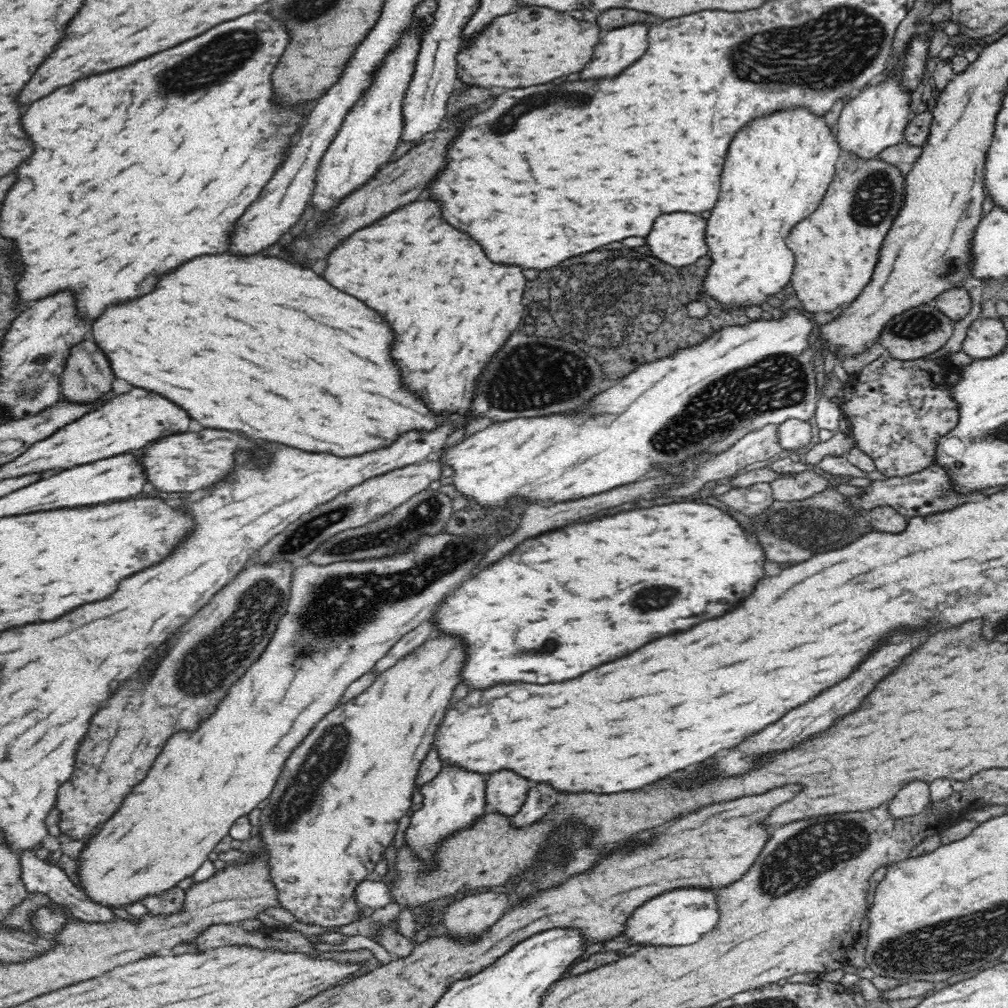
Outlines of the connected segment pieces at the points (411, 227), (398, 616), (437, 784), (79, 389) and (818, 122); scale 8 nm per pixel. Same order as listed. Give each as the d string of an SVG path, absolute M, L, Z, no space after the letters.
M424 200L424 202L412 202L396 212L392 212L390 216L378 220L372 226L366 226L358 232L354 232L350 238L346 238L326 260L326 270L322 274L334 288L362 300L366 306L374 308L380 316L384 316L384 320L388 320L392 332L394 332L394 344L390 350L390 356L394 360L394 364L400 368L402 374L402 382L408 390L412 390L428 408L436 410L436 414L440 412L448 412L448 414L468 414L468 408L474 400L474 390L476 390L476 380L478 376L484 372L484 368L488 366L488 362L494 358L494 354L506 344L508 336L512 334L512 330L518 328L518 324L524 318L524 306L522 306L522 292L524 292L524 274L518 266L498 266L492 264L482 250L478 250L478 244L464 232L458 232L456 228L452 228L450 224L442 222L440 218L440 208L436 202L432 200Z
M440 532L436 536L422 536L402 554L332 562L328 566L304 562L295 567L286 614L278 622L278 630L262 656L234 682L226 698L218 702L214 714L198 730L178 732L166 742L148 778L134 786L120 810L87 838L79 856L82 890L102 906L122 908L144 896L170 890L180 880L192 876L234 822L270 796L284 760L300 746L314 724L340 702L346 688L370 672L402 636L431 618L438 602L474 574L484 552L488 552L488 544L482 540Z
M446 766L436 778L432 778L422 788L424 804L420 810L412 814L410 828L406 830L406 844L426 862L432 860L432 848L438 846L438 842L444 840L444 836L450 836L458 832L460 828L472 826L478 816L484 814L484 802L486 802L486 780L482 774L466 772L460 766Z
M95 341L74 345L61 374L61 397L66 401L90 404L112 390L115 376L106 353Z
M806 108L774 112L764 118L756 118L738 130L726 154L720 198L706 224L706 245L712 262L704 282L704 294L732 310L746 308L750 304L758 306L790 282L794 254L786 248L786 236L794 224L810 216L822 202L834 178L840 153L835 132L826 125L823 116Z

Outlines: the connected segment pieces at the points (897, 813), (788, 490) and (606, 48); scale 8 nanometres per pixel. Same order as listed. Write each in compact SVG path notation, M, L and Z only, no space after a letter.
M912 782L908 786L904 786L896 798L888 804L888 812L894 818L909 817L922 813L928 806L930 800L930 792L928 792L928 784L926 782Z
M811 467L792 477L779 477L771 482L773 500L784 502L804 500L829 487L828 481L814 473Z
M628 24L606 32L594 50L594 58L586 64L580 76L584 80L618 76L648 50L646 34L648 24Z

